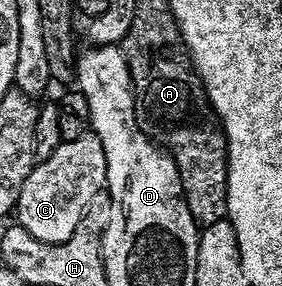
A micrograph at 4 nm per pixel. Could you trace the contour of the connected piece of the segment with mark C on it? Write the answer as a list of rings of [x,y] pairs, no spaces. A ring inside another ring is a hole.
[[[86,131],[77,139],[62,141],[57,151],[49,159],[38,162],[25,179],[17,206],[17,223],[33,239],[46,245],[60,245],[77,231],[77,223],[93,195],[104,192],[106,183],[105,150],[95,133]]]

